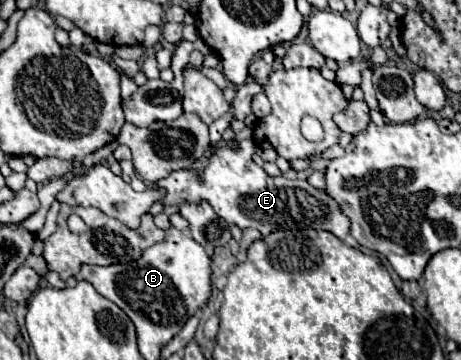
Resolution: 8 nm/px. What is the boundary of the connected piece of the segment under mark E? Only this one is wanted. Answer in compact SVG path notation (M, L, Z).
M221 138L211 152L205 168L201 172L197 170L175 170L167 178L161 178L155 182L155 188L165 190L163 198L159 200L163 206L177 206L183 204L199 204L209 202L211 208L219 218L223 218L227 224L237 224L241 230L255 228L263 236L275 232L275 230L303 230L303 228L315 228L315 230L327 230L333 232L337 238L345 240L349 234L349 220L341 214L339 206L325 194L323 190L315 190L307 180L293 180L285 186L285 182L271 178L261 166L253 162L253 150L255 144L251 140L241 140L237 146L233 146L229 140Z

